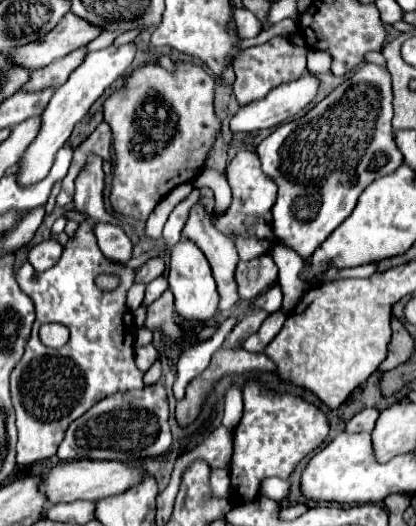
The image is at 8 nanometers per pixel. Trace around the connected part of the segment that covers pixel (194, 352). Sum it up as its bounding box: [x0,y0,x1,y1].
[175,316,241,400]

